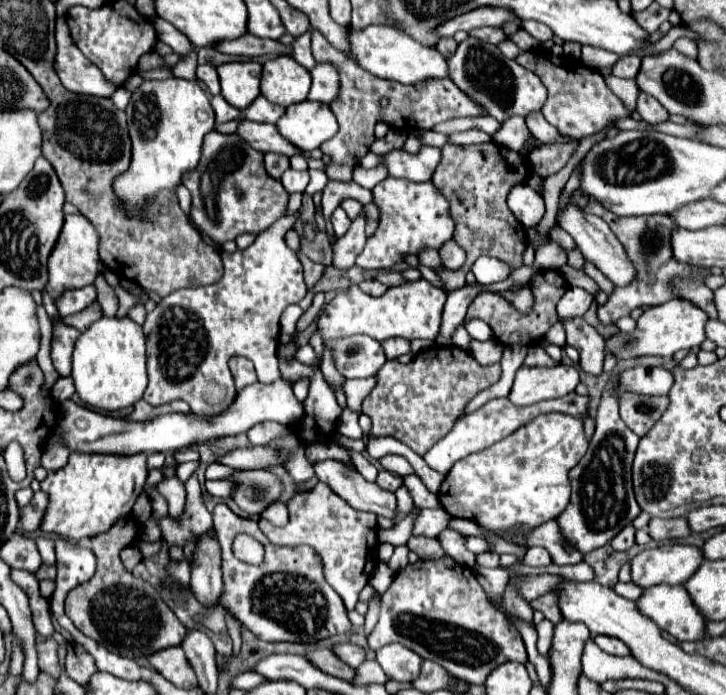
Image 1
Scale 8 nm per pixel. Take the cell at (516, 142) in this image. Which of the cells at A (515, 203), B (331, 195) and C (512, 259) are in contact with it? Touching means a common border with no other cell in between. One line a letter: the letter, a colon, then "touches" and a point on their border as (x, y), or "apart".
A: apart
B: apart
C: touches (505, 146)

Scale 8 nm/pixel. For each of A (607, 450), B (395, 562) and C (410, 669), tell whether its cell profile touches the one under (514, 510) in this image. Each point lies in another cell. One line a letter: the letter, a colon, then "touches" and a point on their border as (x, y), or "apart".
A: touches (569, 479)
B: apart
C: apart

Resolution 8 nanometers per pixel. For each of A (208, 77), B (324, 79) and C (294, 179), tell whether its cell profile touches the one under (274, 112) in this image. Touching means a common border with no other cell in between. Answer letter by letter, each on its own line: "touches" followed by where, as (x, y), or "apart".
A: apart
B: apart
C: apart

